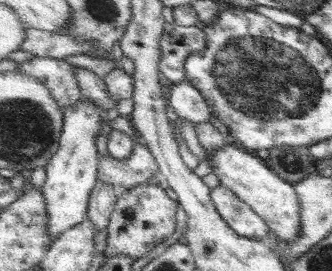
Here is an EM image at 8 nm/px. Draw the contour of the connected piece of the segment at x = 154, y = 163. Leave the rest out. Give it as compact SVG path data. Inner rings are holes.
M144 142L136 144L134 155L127 161L115 159L112 154L102 157L100 179L120 189L133 189L160 178L159 160Z

